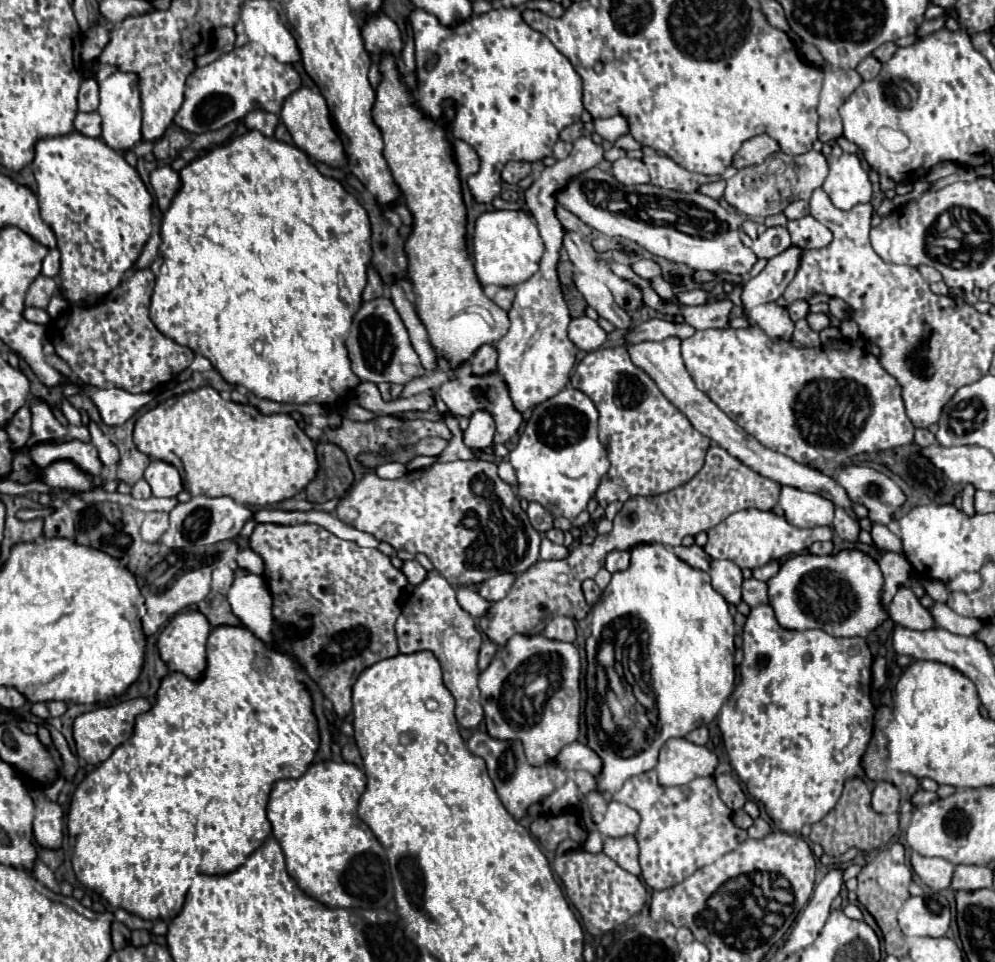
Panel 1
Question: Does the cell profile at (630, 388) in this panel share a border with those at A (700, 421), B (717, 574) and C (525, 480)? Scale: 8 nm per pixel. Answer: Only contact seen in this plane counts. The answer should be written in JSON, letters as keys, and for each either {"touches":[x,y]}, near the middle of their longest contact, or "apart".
{"A":{"touches":[664,395]},"B":"apart","C":{"touches":[597,433]}}

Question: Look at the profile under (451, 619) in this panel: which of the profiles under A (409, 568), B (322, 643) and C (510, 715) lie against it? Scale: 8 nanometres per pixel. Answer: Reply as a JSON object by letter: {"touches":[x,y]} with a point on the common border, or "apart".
{"A":{"touches":[422,581]},"B":{"touches":[395,630]},"C":{"touches":[479,694]}}

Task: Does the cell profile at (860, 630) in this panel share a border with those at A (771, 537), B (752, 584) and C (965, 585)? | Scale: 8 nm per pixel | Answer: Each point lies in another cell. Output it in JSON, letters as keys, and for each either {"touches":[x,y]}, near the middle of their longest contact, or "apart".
{"A":{"touches":[793,555]},"B":{"touches":[767,592]},"C":"apart"}

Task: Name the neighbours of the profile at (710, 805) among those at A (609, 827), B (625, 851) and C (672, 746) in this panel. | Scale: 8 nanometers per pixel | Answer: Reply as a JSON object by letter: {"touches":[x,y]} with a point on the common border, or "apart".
{"A":{"touches":[630,808]},"B":{"touches":[637,854]},"C":{"touches":[683,784]}}

